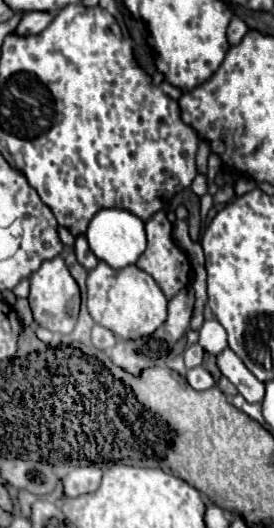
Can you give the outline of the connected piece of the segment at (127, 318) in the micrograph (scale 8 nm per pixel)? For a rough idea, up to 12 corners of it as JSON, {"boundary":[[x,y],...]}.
{"boundary":[[99,262],[87,278],[91,318],[121,340],[151,336],[167,298],[137,266]]}

